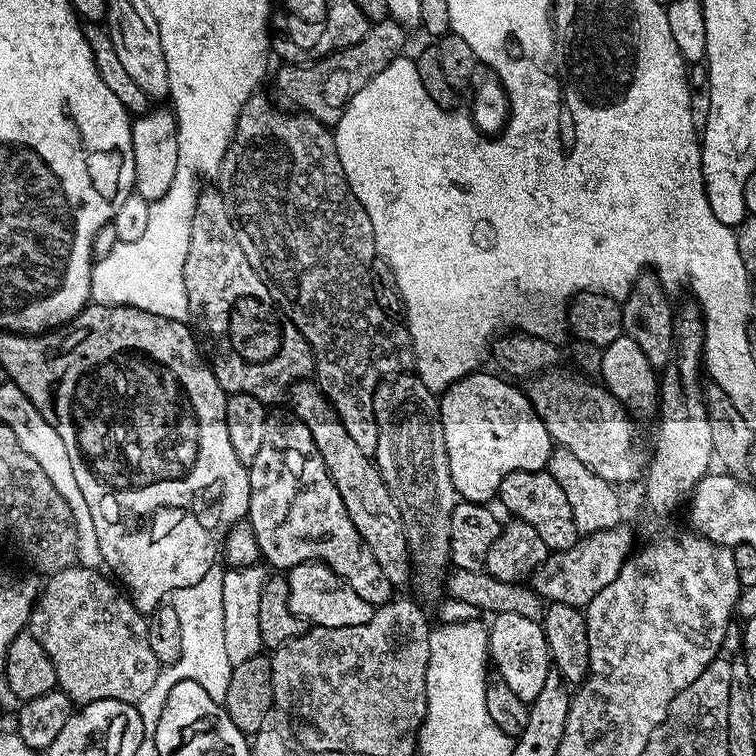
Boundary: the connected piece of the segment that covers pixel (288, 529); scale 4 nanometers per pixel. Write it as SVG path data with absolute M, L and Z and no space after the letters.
M273 411L269 415L266 435L251 462L248 477L250 506L246 520L254 530L261 557L276 567L273 569L287 570L310 558L319 558L346 581L358 598L366 598L374 606L393 599L390 578L382 574L382 566L378 566L378 558L374 558L362 534L354 530L310 430L291 411Z

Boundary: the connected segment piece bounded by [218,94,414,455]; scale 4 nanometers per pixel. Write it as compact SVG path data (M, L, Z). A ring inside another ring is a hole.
M253 94L244 104L243 110L240 111L240 117L236 123L236 133L232 135L232 144L222 158L222 166L218 173L218 179L220 179L218 191L222 193L228 204L228 211L232 214L232 222L236 226L236 237L250 262L250 266L254 266L256 273L268 285L268 290L272 293L272 299L278 305L279 311L294 322L294 326L300 331L302 338L306 338L306 342L312 347L315 383L319 385L321 392L324 393L325 398L337 412L347 434L357 442L363 453L373 455L377 450L378 436L372 399L380 383L413 367L412 335L408 333L407 325L401 323L400 320L390 319L374 298L372 280L368 276L368 272L372 269L372 261L378 256L374 242L374 230L370 226L370 218L366 214L362 202L358 202L358 198L354 198L354 194L346 182L342 162L338 158L336 138L330 131L329 125L299 110L288 111L289 113L279 112L278 109L272 108L271 102L266 97L260 95Z

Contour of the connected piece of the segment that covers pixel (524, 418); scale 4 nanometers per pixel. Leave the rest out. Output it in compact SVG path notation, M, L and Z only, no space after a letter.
M477 370L456 380L438 400L442 434L446 438L446 458L450 458L450 478L456 487L457 497L469 504L488 504L497 495L500 483L508 474L547 469L554 447L542 418L538 418L534 406L528 401L527 391L523 387L515 388L512 385L515 383L509 382L503 375L491 376L484 371Z

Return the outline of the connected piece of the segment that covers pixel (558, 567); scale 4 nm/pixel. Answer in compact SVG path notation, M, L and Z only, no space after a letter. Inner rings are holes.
M625 526L607 528L601 532L589 532L564 552L552 552L540 568L530 577L531 587L545 601L553 604L569 604L583 609L622 570L622 566L634 551L632 532Z

